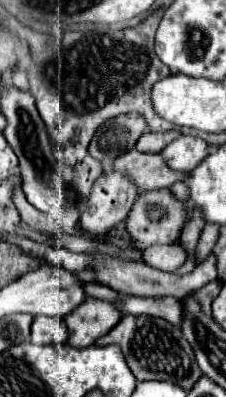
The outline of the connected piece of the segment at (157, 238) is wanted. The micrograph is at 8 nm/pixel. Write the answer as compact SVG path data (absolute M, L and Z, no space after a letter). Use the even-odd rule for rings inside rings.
M170 190L142 192L134 202L126 226L132 234L132 244L144 250L150 244L174 244L184 220L184 206L176 202ZM150 204L162 204L162 218L154 220L148 214Z

